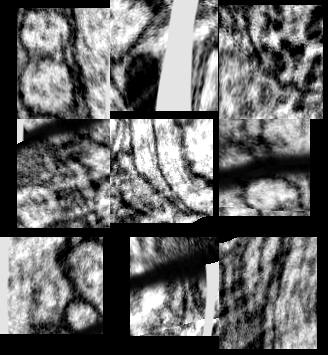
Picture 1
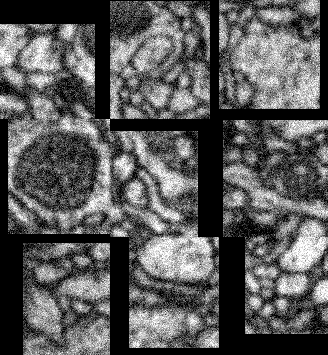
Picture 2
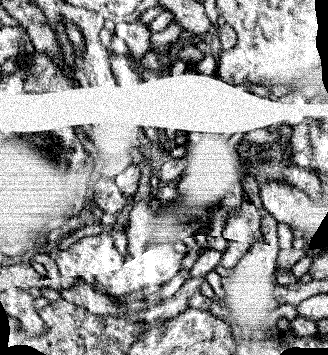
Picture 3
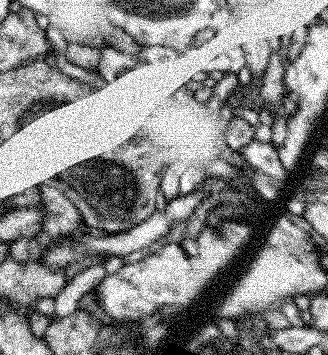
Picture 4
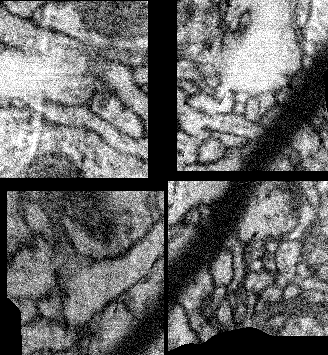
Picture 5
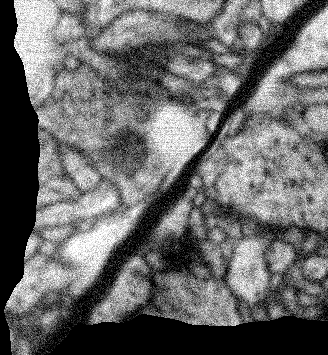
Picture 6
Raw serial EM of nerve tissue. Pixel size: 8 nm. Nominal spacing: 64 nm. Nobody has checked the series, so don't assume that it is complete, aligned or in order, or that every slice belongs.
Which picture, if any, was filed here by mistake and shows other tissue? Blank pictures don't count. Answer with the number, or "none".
1

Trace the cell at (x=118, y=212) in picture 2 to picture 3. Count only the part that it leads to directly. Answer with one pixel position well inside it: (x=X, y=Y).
(x=111, y=201)

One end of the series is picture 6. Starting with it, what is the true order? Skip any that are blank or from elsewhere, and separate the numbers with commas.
6, 5, 4, 3, 2

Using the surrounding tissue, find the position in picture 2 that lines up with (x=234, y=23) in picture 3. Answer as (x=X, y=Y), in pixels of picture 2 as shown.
(x=250, y=75)

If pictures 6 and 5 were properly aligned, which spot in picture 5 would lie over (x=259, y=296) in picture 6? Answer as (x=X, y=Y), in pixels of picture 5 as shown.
(x=205, y=311)

